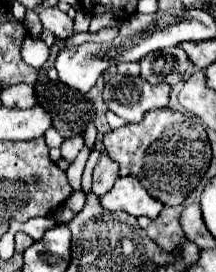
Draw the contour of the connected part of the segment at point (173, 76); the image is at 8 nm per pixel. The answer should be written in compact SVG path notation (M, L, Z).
M168 47L164 51L152 51L140 59L140 77L152 85L170 83L176 85L190 65L188 55L180 47Z

